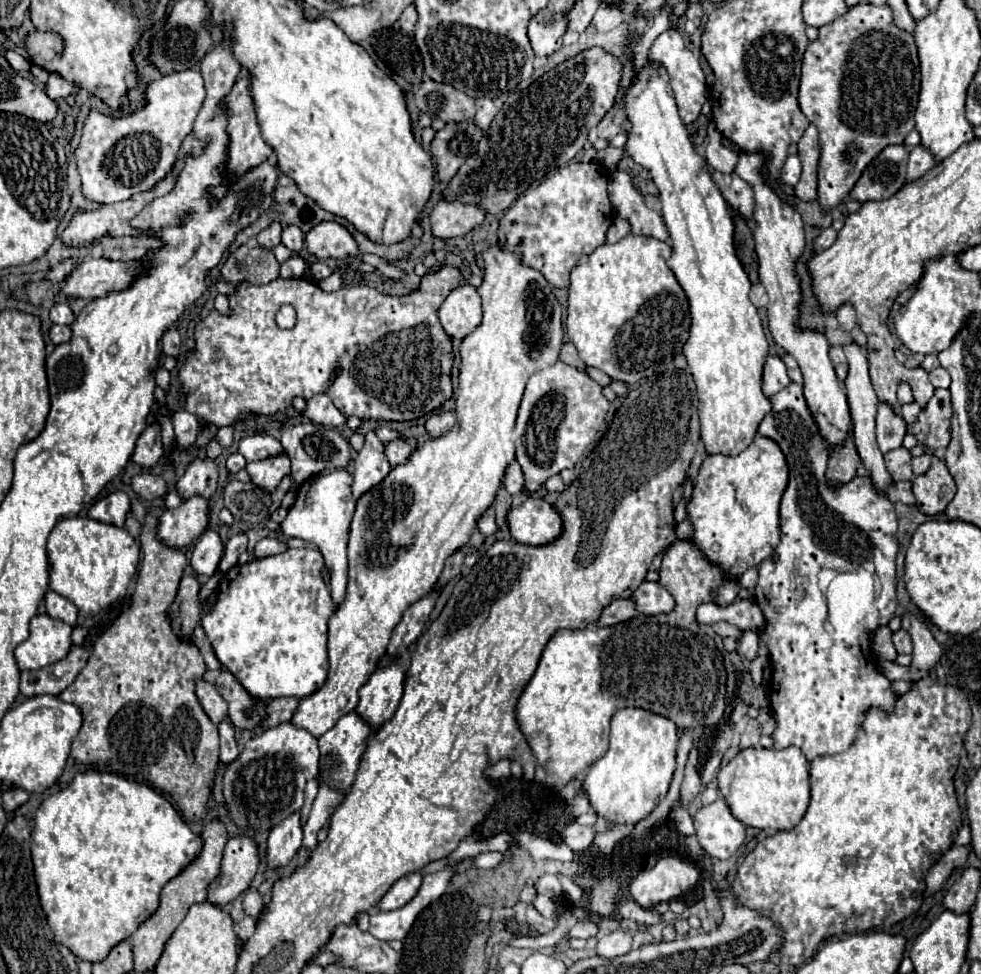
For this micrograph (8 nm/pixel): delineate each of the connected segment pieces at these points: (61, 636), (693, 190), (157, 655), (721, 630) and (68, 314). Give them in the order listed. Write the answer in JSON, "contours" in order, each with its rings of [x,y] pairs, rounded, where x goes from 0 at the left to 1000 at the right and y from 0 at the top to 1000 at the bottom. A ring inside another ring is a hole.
{"contours":[[[[37,631],[31,638],[31,654],[14,666],[18,687],[35,689],[65,677],[73,664],[71,652],[71,642],[49,631]]],[[[656,69],[650,79],[644,83],[642,91],[636,98],[636,110],[640,114],[640,122],[644,132],[640,137],[638,157],[656,174],[665,178],[665,184],[673,196],[675,223],[685,243],[685,264],[681,266],[681,274],[687,278],[691,291],[699,299],[705,323],[703,346],[697,352],[697,367],[701,371],[701,379],[709,391],[712,401],[712,426],[714,426],[714,449],[718,453],[720,465],[736,465],[736,467],[752,467],[756,465],[769,451],[775,432],[781,424],[787,422],[785,410],[777,403],[777,377],[783,367],[783,350],[777,338],[777,328],[773,317],[762,307],[765,289],[750,264],[748,258],[748,227],[742,215],[740,204],[734,200],[732,192],[728,192],[726,180],[722,178],[720,163],[716,163],[701,141],[701,134],[691,120],[691,110],[687,106],[687,95],[681,85],[679,73],[675,69]]],[[[151,529],[143,549],[147,574],[133,625],[98,656],[86,687],[80,691],[77,699],[59,716],[77,724],[86,736],[84,746],[73,761],[71,775],[75,781],[94,785],[102,792],[124,796],[135,802],[151,804],[159,812],[173,816],[190,841],[206,843],[212,835],[212,822],[222,796],[222,746],[206,730],[198,714],[198,701],[210,689],[206,672],[200,662],[181,656],[169,633],[169,625],[179,613],[181,599],[192,576],[183,564],[169,562],[161,555],[159,537],[161,533]],[[181,763],[194,763],[194,777]]],[[[734,638],[734,640],[728,640],[726,642],[726,646],[734,652],[734,654],[742,654],[742,652],[748,652],[748,654],[754,654],[756,652],[756,648],[752,646],[752,644],[748,644],[748,642],[744,642],[744,640],[740,640],[740,638]]],[[[57,311],[57,313],[53,315],[53,319],[51,319],[51,328],[53,328],[53,332],[73,334],[75,328],[77,328],[77,323],[73,321],[73,317],[71,317],[69,311]]]]}

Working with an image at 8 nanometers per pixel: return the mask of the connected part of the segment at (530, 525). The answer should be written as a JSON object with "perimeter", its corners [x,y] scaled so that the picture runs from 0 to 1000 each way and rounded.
{"perimeter":[[[536,510],[530,518],[518,523],[518,543],[528,557],[557,560],[573,547],[569,525],[555,512]]]}

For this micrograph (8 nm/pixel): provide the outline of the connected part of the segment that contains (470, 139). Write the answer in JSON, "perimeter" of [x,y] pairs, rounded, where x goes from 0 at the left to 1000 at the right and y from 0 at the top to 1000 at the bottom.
{"perimeter":[[[483,124],[457,126],[451,134],[442,139],[438,157],[444,169],[446,184],[451,188],[457,188],[465,180],[469,169],[487,155],[491,139],[491,132],[485,130]]]}

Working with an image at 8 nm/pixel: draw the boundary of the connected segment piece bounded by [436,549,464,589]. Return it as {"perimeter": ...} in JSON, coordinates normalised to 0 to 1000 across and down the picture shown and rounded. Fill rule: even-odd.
{"perimeter":[[[467,564],[467,566],[463,566],[463,568],[455,574],[453,586],[451,586],[451,590],[446,592],[446,597],[444,597],[444,605],[451,605],[459,594],[463,594],[463,592],[469,588],[471,578],[473,578],[473,566]]]}

